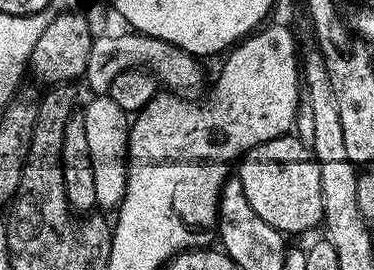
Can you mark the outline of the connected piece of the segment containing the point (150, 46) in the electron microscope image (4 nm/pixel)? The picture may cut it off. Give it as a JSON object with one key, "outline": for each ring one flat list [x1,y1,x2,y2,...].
{"outline":[[135,32,128,34,104,34,93,37,90,44,90,60,86,60,86,72,83,81,88,82,93,95,107,95,111,82,120,73,127,70,143,68,151,72,157,83,164,82,169,91,181,96,191,95,191,90,196,90,204,82,204,70,199,61,193,55,187,54,182,48,178,48,172,42,158,40,154,36,146,36]]}

